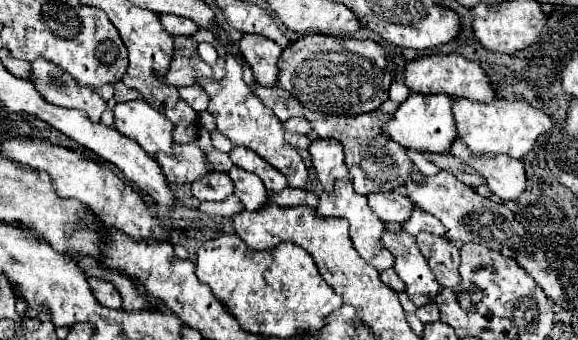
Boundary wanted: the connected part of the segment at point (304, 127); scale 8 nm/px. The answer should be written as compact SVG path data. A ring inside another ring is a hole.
M292 117L292 119L288 119L288 121L284 123L284 127L286 127L288 131L294 131L294 133L304 133L304 135L312 131L310 121L308 121L308 119L304 119L304 117Z

